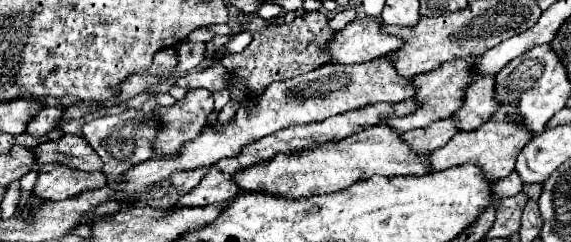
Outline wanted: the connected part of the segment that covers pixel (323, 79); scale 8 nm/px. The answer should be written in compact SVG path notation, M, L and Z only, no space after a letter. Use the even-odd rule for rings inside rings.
M379 57L375 61L363 63L363 65L339 65L339 63L329 63L323 65L311 73L299 75L295 79L287 79L283 83L271 83L263 95L257 99L251 97L243 101L241 109L233 117L233 123L227 125L215 125L215 127L205 127L203 135L199 135L195 141L189 141L183 149L181 155L173 157L155 157L147 159L133 169L129 169L127 179L121 183L121 191L139 195L147 187L159 185L163 179L171 177L175 171L189 171L197 169L203 165L213 165L215 161L223 157L237 157L239 149L249 145L251 141L259 141L265 135L271 135L279 129L297 125L297 123L315 123L323 121L327 117L361 109L373 103L399 103L407 97L413 97L417 89L411 85L409 77L401 77L391 63L391 57Z

